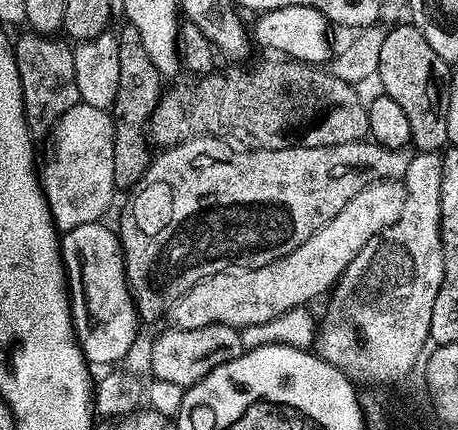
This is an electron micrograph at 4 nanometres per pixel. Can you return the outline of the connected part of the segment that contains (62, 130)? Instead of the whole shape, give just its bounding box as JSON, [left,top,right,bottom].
[40,101,115,231]

